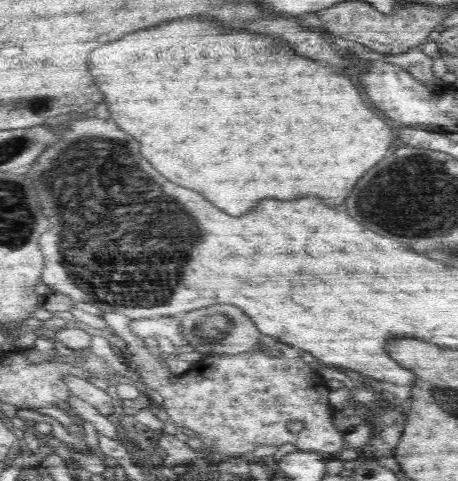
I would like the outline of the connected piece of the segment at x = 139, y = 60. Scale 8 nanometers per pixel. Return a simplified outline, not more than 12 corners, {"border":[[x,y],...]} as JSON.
{"border":[[183,19],[95,49],[119,129],[239,217],[345,203],[395,139],[353,83]]}

